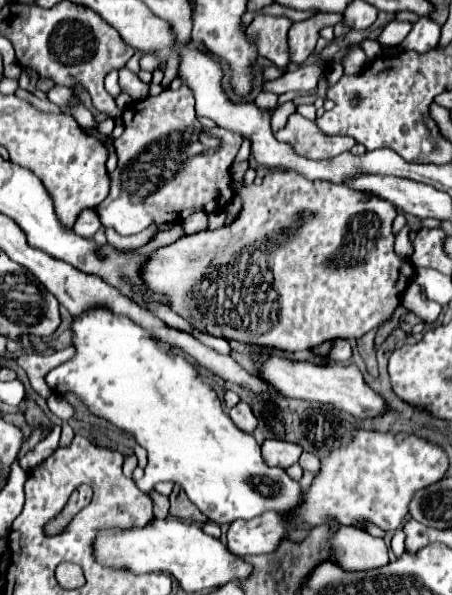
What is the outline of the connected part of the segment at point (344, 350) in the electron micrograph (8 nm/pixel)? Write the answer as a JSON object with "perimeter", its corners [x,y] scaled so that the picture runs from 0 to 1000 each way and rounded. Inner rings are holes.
{"perimeter":[[[741,571],[732,587],[730,597],[721,598],[719,603],[730,610],[739,607],[752,607],[772,603],[779,598],[777,580],[770,571]]]}

